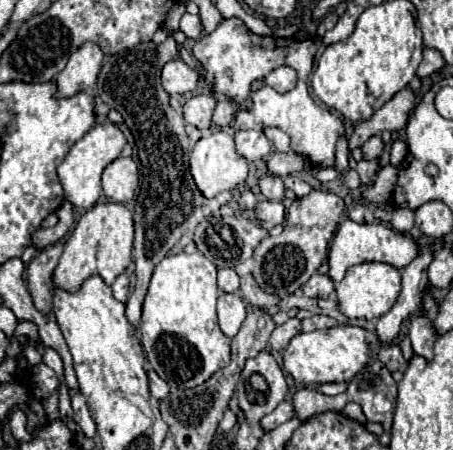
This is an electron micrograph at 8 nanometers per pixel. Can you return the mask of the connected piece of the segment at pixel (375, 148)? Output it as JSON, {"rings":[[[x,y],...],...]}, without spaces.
{"rings":[[[371,136],[363,146],[361,146],[361,152],[363,152],[363,158],[365,160],[373,160],[373,158],[379,158],[383,154],[383,140],[381,136]]]}

